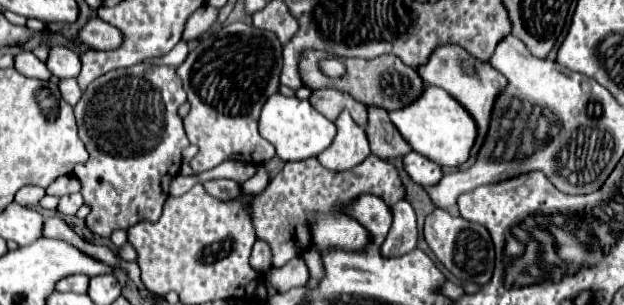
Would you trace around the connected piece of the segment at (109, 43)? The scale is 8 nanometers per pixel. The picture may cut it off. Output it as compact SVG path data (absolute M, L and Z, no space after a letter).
M94 17L80 31L78 41L86 41L92 49L118 49L124 43L124 33L118 27L104 23L100 17Z

